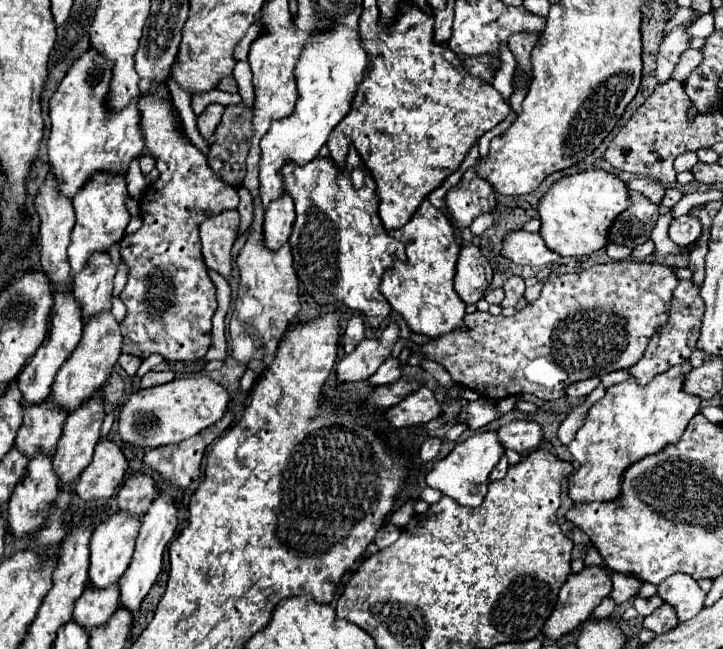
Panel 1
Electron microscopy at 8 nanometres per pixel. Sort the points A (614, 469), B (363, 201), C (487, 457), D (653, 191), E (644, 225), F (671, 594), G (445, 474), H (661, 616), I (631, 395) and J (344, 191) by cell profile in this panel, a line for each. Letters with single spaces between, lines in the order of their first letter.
A I
B J
C G
D
E
F
H

